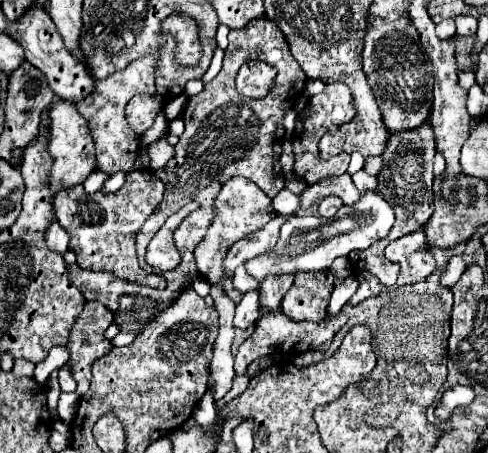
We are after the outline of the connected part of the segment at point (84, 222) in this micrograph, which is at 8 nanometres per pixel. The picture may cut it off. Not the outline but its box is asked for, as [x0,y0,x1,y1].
[54,169,166,289]

